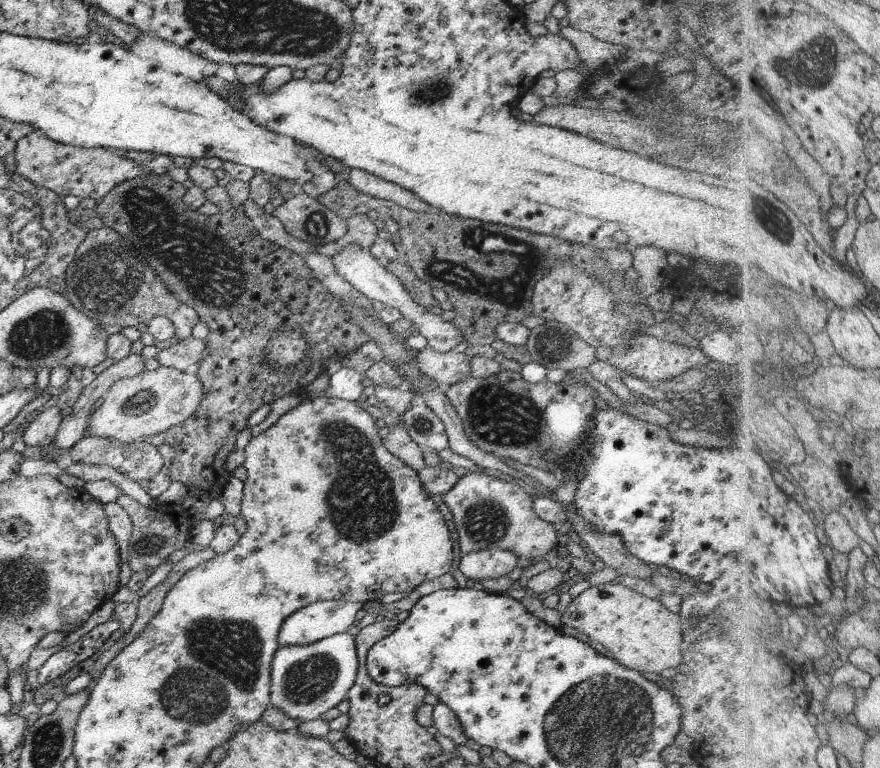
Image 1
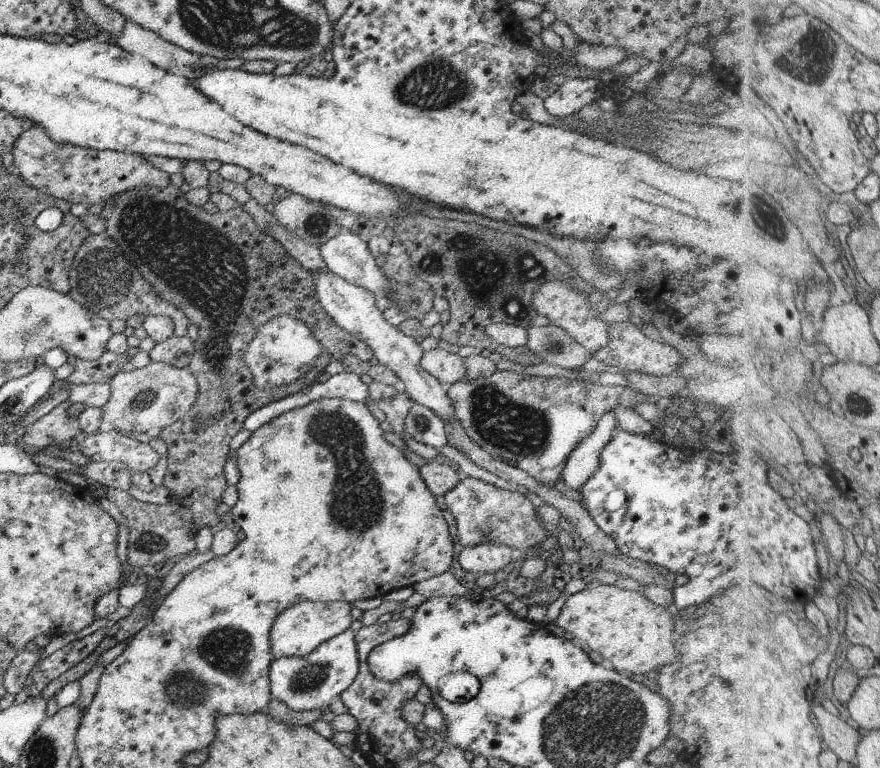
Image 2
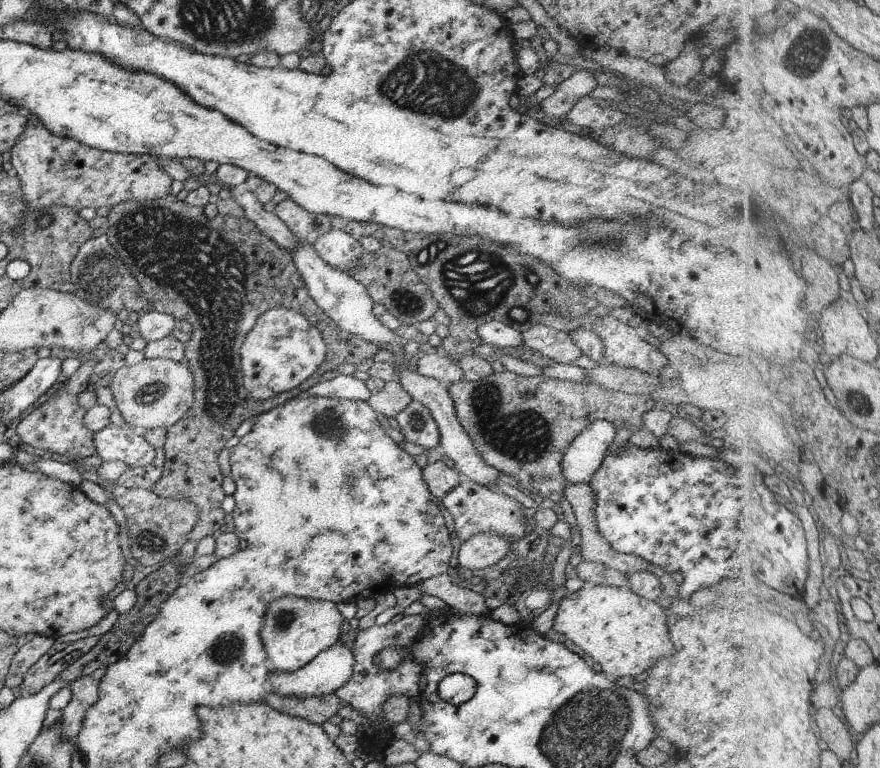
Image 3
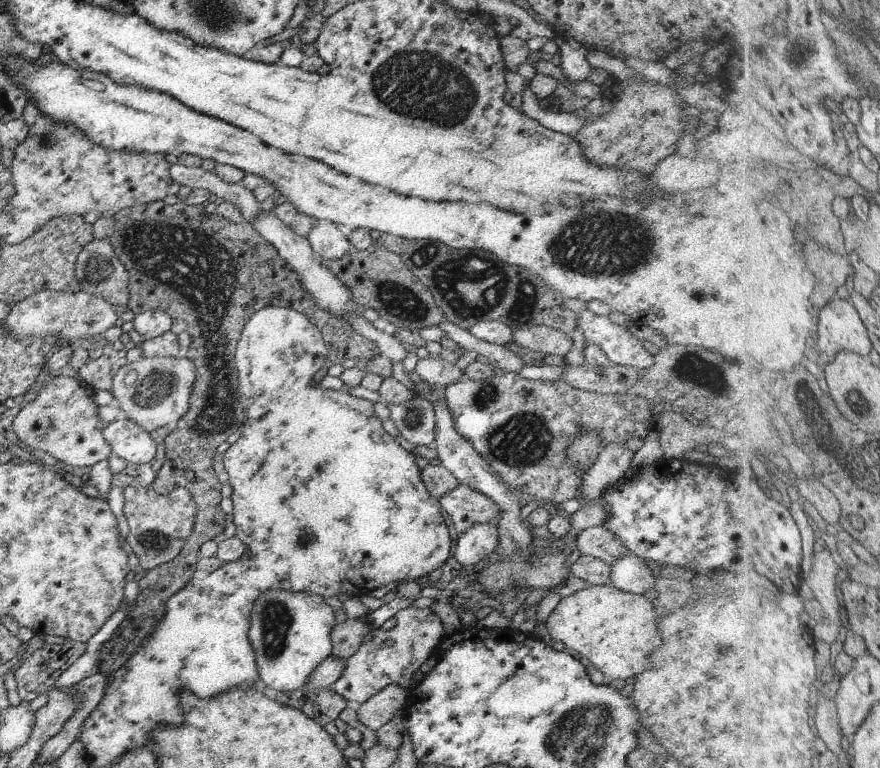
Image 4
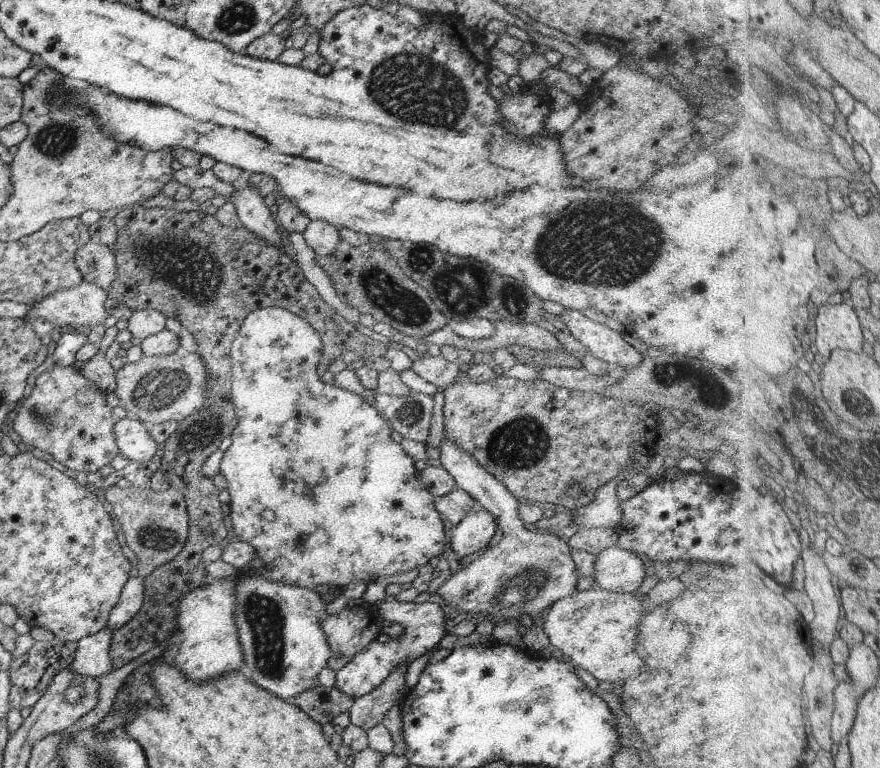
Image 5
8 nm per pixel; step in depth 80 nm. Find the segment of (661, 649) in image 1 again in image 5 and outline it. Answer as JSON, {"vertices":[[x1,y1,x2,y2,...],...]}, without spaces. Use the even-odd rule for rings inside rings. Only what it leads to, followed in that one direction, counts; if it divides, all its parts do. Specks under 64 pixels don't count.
{"vertices":[[592,587,584,591,576,591,568,597,561,597,550,604,548,612,543,620,543,632,547,635,547,640,561,654,563,660,576,668,587,670,593,678,597,680,625,680,629,676,641,674,643,659,636,651,636,641,638,640,638,630,640,621,645,612,641,607,641,602,632,593,609,592,605,589]]}

